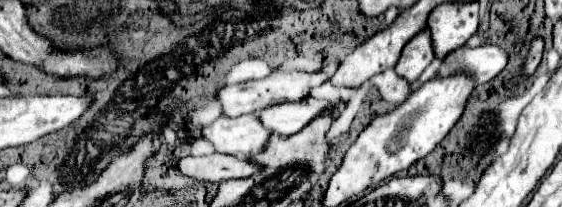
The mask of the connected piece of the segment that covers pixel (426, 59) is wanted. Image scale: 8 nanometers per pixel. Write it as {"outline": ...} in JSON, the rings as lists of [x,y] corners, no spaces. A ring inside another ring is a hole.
{"outline":[[[426,27],[406,43],[394,69],[398,75],[406,77],[408,81],[414,81],[432,63],[432,59],[434,59],[434,47],[430,39],[430,29]]]}

